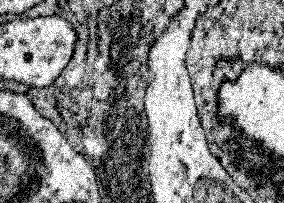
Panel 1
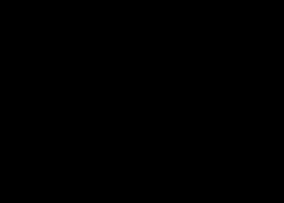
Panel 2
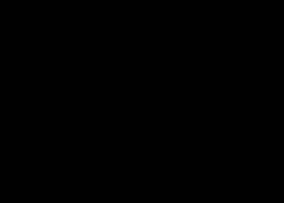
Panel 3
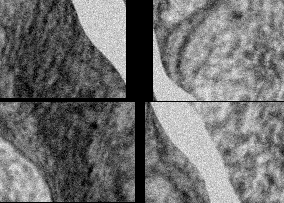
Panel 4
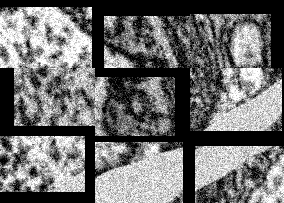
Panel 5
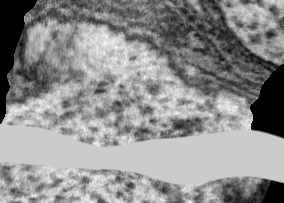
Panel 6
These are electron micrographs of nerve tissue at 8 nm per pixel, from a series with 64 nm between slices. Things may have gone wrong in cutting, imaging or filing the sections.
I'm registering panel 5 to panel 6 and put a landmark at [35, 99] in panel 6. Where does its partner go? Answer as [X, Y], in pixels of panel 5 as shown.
[80, 18]

